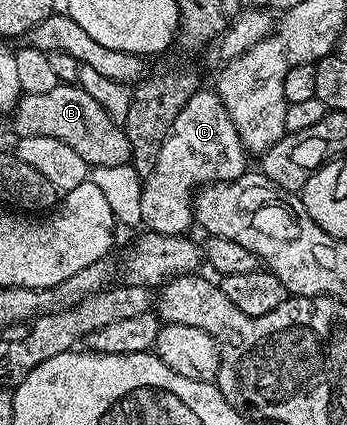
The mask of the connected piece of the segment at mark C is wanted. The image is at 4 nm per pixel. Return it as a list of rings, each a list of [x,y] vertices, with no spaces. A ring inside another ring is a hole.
[[[198,91],[195,95],[191,95],[191,99],[187,99],[187,107],[183,107],[183,111],[175,115],[175,123],[167,139],[163,139],[163,147],[159,151],[155,171],[151,171],[151,175],[144,178],[141,187],[143,205],[141,219],[144,228],[155,233],[162,233],[165,237],[175,237],[190,232],[189,224],[192,226],[195,221],[193,203],[198,190],[206,185],[234,181],[247,171],[247,165],[245,165],[247,150],[241,143],[239,131],[235,131],[235,123],[231,123],[229,112],[225,110],[225,104],[216,92],[205,92]]]

